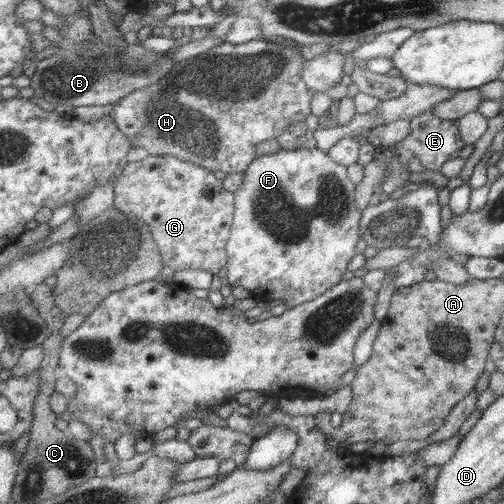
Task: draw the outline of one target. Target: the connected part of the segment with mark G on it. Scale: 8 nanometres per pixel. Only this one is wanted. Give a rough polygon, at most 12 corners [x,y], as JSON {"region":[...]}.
{"region":[[149,155],[114,205],[148,223],[166,266],[228,265],[235,196],[222,175]]}

